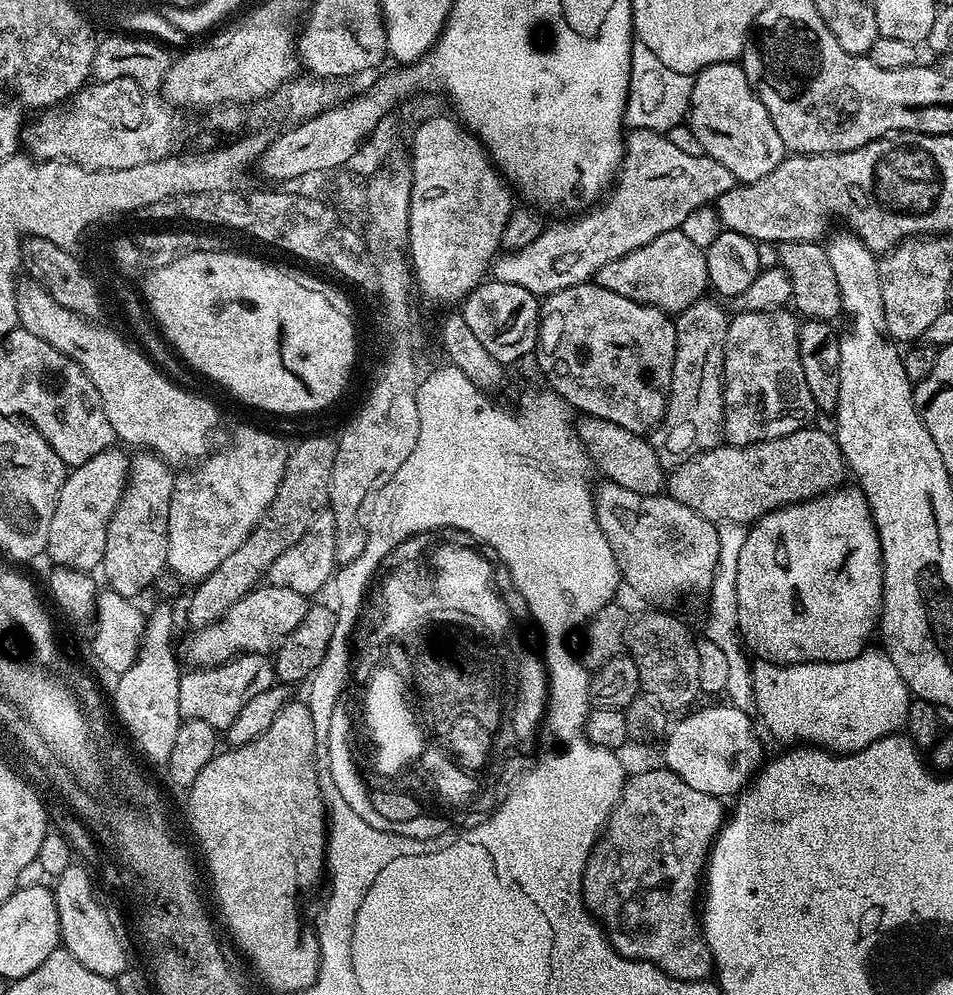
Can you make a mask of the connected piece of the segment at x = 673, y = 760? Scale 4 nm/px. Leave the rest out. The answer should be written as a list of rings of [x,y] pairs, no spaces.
[[[712,704],[709,708],[700,708],[697,712],[689,711],[680,721],[671,725],[663,741],[663,767],[678,774],[686,786],[702,790],[721,798],[735,797],[748,787],[765,759],[760,749],[760,740],[752,729],[753,717],[736,709],[733,704]]]

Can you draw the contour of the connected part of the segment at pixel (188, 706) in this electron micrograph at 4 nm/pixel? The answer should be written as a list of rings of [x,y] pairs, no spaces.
[[[246,652],[213,668],[193,668],[185,671],[178,686],[178,706],[184,720],[206,722],[217,730],[226,730],[238,718],[242,706],[271,688],[274,683],[274,664],[267,655]]]

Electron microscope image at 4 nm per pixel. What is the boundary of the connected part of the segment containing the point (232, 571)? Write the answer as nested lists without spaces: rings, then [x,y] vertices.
[[[308,436],[297,448],[288,453],[284,480],[278,486],[278,494],[274,494],[274,502],[266,515],[258,521],[256,528],[230,554],[230,558],[222,561],[218,570],[211,572],[206,579],[199,581],[188,600],[188,620],[193,629],[204,628],[212,624],[234,602],[238,602],[267,577],[270,566],[282,554],[282,550],[290,550],[294,542],[298,542],[310,530],[310,522],[320,512],[329,507],[328,495],[330,482],[334,474],[334,458],[336,457],[336,440],[328,436]]]

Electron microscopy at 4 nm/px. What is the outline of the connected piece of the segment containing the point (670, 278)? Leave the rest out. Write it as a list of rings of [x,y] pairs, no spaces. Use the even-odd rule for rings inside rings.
[[[678,230],[658,234],[658,238],[646,242],[644,246],[638,246],[638,250],[630,250],[630,254],[622,254],[622,258],[614,258],[612,262],[606,262],[596,271],[594,280],[606,290],[620,294],[624,298],[633,299],[639,304],[660,308],[661,311],[669,314],[679,314],[682,310],[686,310],[686,306],[701,299],[707,293],[704,291],[709,291],[710,288],[708,258],[705,249],[694,246],[694,242],[690,242],[690,238],[686,238],[686,234]]]

